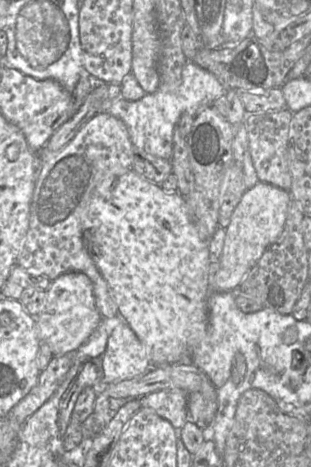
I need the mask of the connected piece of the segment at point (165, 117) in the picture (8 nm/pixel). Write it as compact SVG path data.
M187 61L182 69L181 84L174 91L157 90L154 93L146 93L141 99L135 101L118 98L112 101L104 111L123 121L135 150L171 161L173 132L181 115L188 113L191 116L197 116L225 93L226 90L214 74L193 61Z

